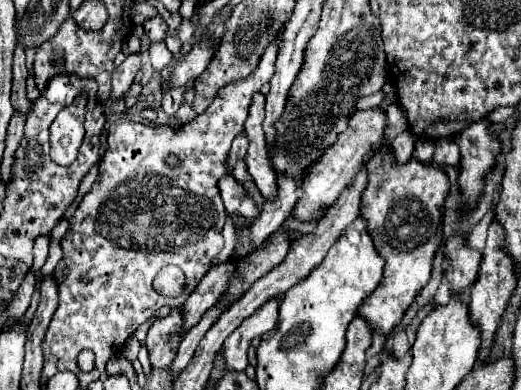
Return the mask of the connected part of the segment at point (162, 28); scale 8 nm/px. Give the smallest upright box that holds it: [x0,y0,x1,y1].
[143,16,167,44]

